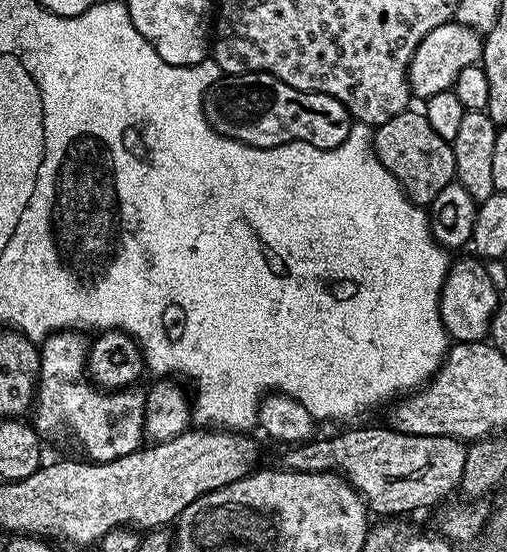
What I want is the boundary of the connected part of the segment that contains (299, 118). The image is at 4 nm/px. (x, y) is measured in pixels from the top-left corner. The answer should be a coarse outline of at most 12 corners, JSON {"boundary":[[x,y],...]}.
{"boundary":[[264,71],[203,97],[217,133],[254,147],[333,149],[352,117]]}

